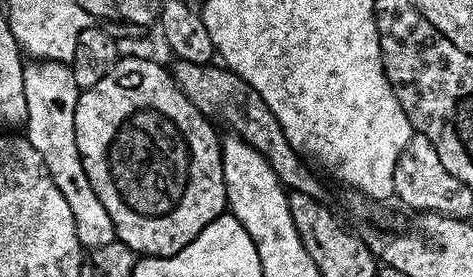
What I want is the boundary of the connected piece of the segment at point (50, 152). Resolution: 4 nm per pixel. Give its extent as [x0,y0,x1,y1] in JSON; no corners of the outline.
[24,62,117,249]

